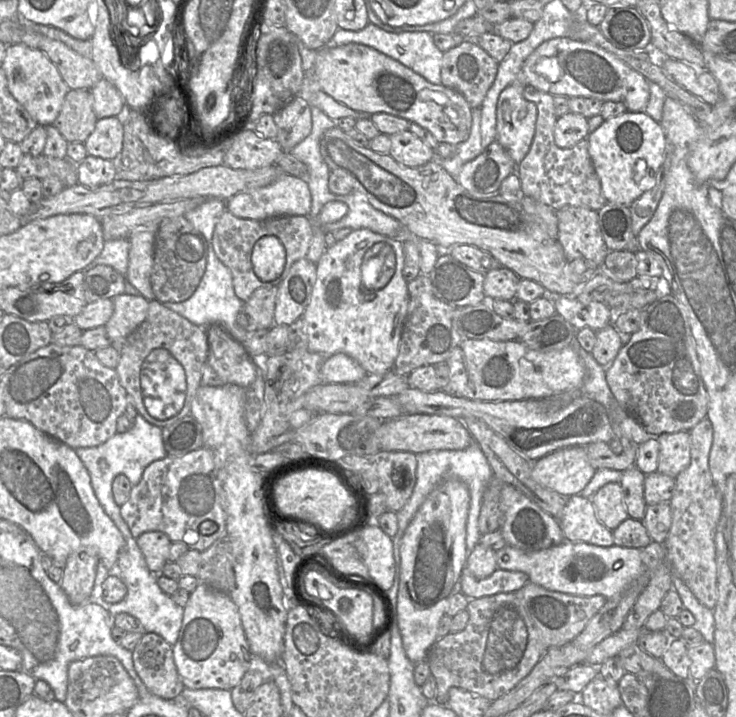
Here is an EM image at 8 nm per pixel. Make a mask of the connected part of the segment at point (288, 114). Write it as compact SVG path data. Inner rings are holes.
M296 96L273 114L278 128L276 140L283 151L291 151L312 130L311 106L306 99Z

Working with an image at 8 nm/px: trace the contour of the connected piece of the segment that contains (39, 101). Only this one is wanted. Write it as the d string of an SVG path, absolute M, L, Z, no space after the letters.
M25 44L7 45L6 56L1 63L8 88L13 97L26 109L40 126L52 125L60 113L70 88L63 80L58 68L41 50Z

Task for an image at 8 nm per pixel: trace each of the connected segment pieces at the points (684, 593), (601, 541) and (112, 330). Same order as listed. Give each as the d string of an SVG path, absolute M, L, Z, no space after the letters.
M674 571L672 589L680 596L685 609L694 615L696 621L693 627L703 635L705 641L713 643L715 631L713 609L704 606Z
M581 495L567 497L558 522L566 541L586 542L601 547L614 545L613 532L598 520L591 498Z
M125 293L115 296L112 301L114 312L105 328L111 345L119 347L126 337L146 319L149 301L141 295Z

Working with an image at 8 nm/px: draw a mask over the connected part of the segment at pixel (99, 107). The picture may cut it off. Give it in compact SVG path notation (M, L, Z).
M100 79L91 89L93 111L98 119L122 117L130 108L118 89L107 79Z

